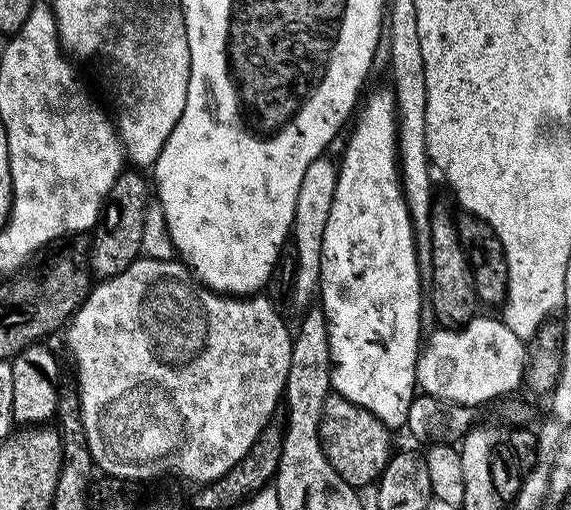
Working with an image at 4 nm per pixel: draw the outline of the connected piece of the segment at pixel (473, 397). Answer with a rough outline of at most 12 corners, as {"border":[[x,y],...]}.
{"border":[[502,318],[435,329],[422,394],[479,409],[524,386],[527,349]]}

